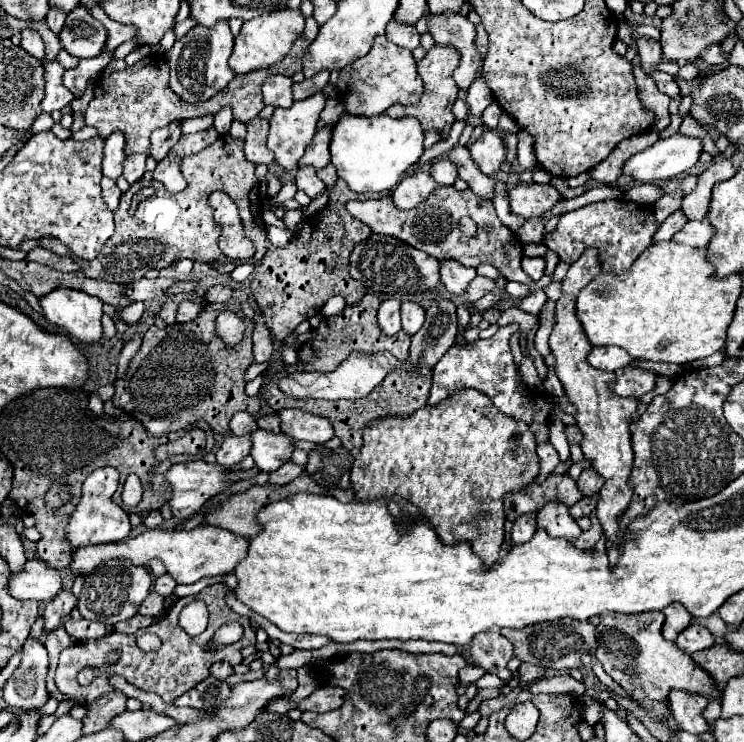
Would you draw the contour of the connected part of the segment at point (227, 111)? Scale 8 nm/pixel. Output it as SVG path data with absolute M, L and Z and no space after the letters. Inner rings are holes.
M224 108L224 110L220 110L220 112L214 116L214 128L216 128L220 134L226 134L226 132L230 130L232 120L234 120L232 108Z

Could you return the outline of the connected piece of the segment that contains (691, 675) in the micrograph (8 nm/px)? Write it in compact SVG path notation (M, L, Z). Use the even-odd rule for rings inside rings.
M662 612L602 614L600 624L596 626L596 658L634 702L638 702L654 720L666 724L670 716L670 690L686 690L714 700L720 700L722 692L718 692L714 678L706 674L706 670L700 670L684 650L678 650L674 642L668 642L662 636L662 624Z

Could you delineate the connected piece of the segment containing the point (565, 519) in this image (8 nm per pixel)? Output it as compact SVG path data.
M560 500L554 502L546 502L538 514L538 528L546 528L550 536L566 536L566 538L578 538L582 534L580 526L576 524L576 520L570 516L568 506Z

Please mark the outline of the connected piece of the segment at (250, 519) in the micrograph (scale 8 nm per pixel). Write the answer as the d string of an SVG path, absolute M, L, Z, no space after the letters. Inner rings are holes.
M302 472L294 482L286 484L286 486L270 486L270 484L266 484L266 486L252 486L248 492L244 492L244 494L240 494L240 496L232 496L232 498L228 498L228 500L222 504L220 510L208 514L208 516L206 516L206 524L216 524L216 526L220 526L220 528L226 528L226 530L238 534L238 536L254 538L254 536L262 530L262 524L258 522L256 514L258 514L264 506L268 506L270 502L276 502L276 500L282 500L282 498L288 498L288 496L298 494L298 492L324 494L326 490L324 490L322 486L318 486L318 484L316 484L306 472ZM248 534L250 534L250 536L248 536Z

